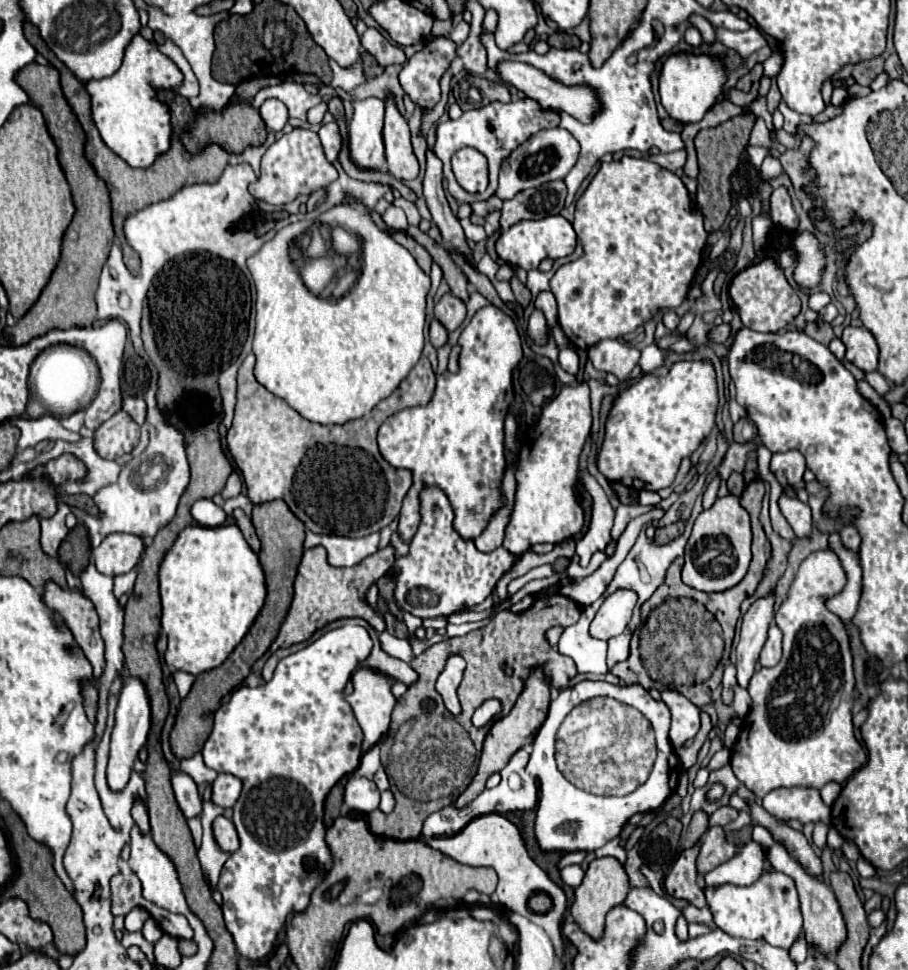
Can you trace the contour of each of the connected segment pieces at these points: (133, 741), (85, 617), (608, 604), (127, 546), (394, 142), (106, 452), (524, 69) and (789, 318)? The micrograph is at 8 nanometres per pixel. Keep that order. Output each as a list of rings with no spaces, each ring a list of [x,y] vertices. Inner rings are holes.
[[[124,677],[124,685],[118,697],[118,707],[116,707],[116,721],[110,737],[110,759],[108,759],[108,769],[106,769],[106,781],[112,791],[122,791],[128,785],[132,765],[138,759],[140,749],[146,745],[146,737],[150,731],[150,697],[146,693],[146,685],[142,685],[142,679],[138,677]]]
[[[46,581],[42,601],[66,621],[78,647],[90,659],[94,675],[100,677],[104,669],[104,641],[100,637],[94,603],[80,589],[58,587],[54,581]]]
[[[616,591],[614,595],[606,597],[606,601],[602,603],[594,621],[590,623],[590,635],[594,639],[608,641],[608,639],[624,633],[630,617],[632,617],[634,605],[636,605],[634,591]]]
[[[112,533],[92,553],[96,569],[114,577],[128,573],[140,561],[142,549],[144,543],[140,537],[130,533]]]
[[[388,95],[384,101],[386,101],[386,115],[384,115],[382,139],[384,139],[384,147],[386,147],[388,171],[396,179],[414,179],[414,177],[418,177],[420,167],[412,153],[408,123],[400,115],[394,95]]]
[[[118,411],[106,423],[96,429],[94,449],[100,457],[118,459],[120,455],[130,453],[140,439],[140,427],[132,421],[126,411]]]
[[[504,61],[498,65],[496,73],[512,83],[516,89],[520,89],[522,93],[526,93],[530,99],[538,101],[542,107],[546,109],[560,109],[560,111],[566,111],[570,113],[572,117],[576,117],[578,121],[584,121],[588,123],[592,119],[592,115],[600,109],[598,105],[598,99],[594,95],[594,91],[590,87],[566,87],[554,79],[550,79],[546,73],[542,73],[540,69],[534,69],[532,65],[526,65],[526,63],[516,63],[516,61]]]
[[[766,257],[764,261],[744,269],[730,285],[730,297],[740,313],[742,323],[752,329],[752,331],[760,331],[760,333],[778,333],[784,327],[788,327],[788,323],[794,321],[794,317],[800,313],[800,299],[798,293],[790,287],[790,283],[786,281],[782,269],[770,259]]]

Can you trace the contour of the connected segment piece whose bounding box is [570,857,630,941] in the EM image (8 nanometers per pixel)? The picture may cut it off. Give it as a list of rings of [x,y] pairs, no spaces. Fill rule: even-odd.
[[[602,857],[602,859],[594,859],[588,865],[588,871],[584,875],[582,885],[576,889],[574,893],[574,905],[570,909],[574,921],[578,923],[578,927],[588,933],[592,939],[602,939],[604,933],[604,917],[606,913],[616,907],[622,905],[626,895],[630,891],[630,883],[628,883],[628,875],[624,871],[624,867],[614,859],[614,857]]]

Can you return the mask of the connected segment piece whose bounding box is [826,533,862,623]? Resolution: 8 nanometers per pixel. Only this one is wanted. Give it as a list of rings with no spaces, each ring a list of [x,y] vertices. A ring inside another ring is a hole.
[[[838,533],[830,535],[830,547],[838,551],[838,559],[842,561],[842,567],[846,571],[848,581],[838,595],[826,599],[826,607],[834,615],[838,615],[844,623],[850,623],[850,619],[856,613],[856,607],[858,607],[858,601],[860,601],[860,589],[862,589],[862,569],[858,565],[858,552],[844,549]]]

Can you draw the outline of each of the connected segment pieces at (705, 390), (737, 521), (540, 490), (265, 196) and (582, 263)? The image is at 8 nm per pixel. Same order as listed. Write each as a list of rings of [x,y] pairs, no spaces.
[[[678,361],[666,377],[644,374],[614,401],[598,455],[598,471],[608,481],[626,483],[638,491],[660,491],[672,485],[682,459],[690,457],[708,439],[716,407],[718,385],[710,361]]]
[[[726,495],[716,499],[716,503],[702,511],[694,523],[692,535],[686,545],[686,563],[682,567],[682,581],[688,587],[694,587],[704,593],[718,593],[732,589],[742,581],[748,573],[748,565],[752,561],[752,531],[750,517],[746,509],[740,505],[740,499],[734,495]]]
[[[584,381],[580,385],[564,387],[542,407],[542,413],[534,425],[536,437],[530,443],[530,453],[526,461],[518,461],[516,465],[516,495],[502,543],[502,547],[512,555],[522,555],[538,543],[564,543],[582,531],[584,511],[576,503],[574,485],[578,481],[580,453],[590,437],[590,429],[590,389]]]
[[[294,129],[274,141],[262,157],[260,177],[250,185],[250,193],[258,201],[266,201],[272,205],[292,203],[298,195],[310,195],[318,189],[324,189],[338,177],[332,163],[326,161],[322,145],[318,141],[318,133],[310,129]]]
[[[622,157],[620,161],[602,163],[576,201],[572,225],[584,247],[584,255],[554,273],[550,291],[558,303],[558,323],[578,349],[590,349],[602,339],[618,339],[642,327],[658,309],[678,307],[688,295],[708,237],[702,215],[694,209],[682,179],[646,158]]]

